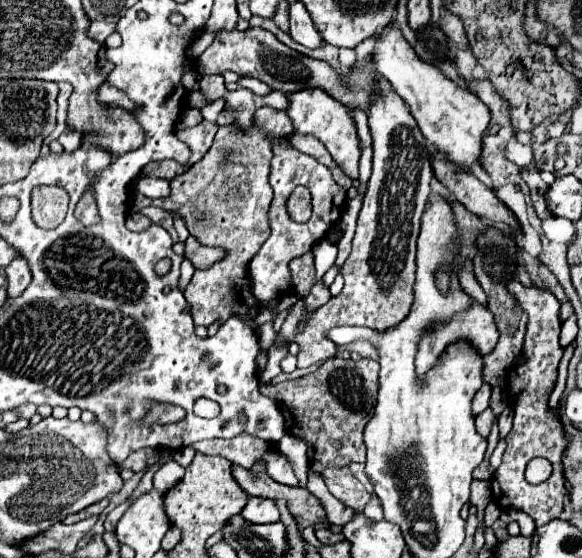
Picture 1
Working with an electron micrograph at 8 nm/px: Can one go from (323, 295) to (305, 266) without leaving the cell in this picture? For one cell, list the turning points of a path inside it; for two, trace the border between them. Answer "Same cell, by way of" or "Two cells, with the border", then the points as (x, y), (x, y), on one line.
Two cells, with the border (304, 299), (307, 297), (307, 294), (309, 294), (309, 292), (311, 291), (311, 288), (316, 284), (316, 281)

